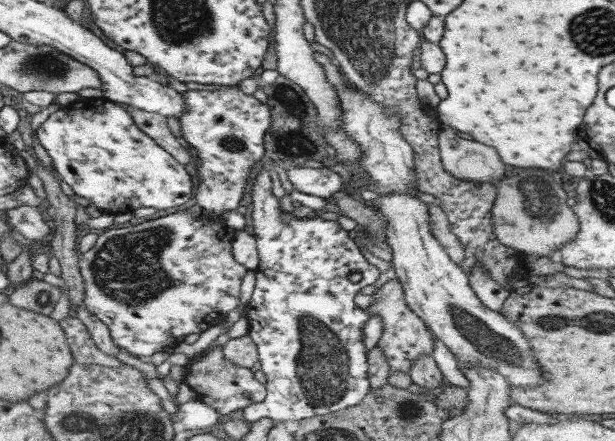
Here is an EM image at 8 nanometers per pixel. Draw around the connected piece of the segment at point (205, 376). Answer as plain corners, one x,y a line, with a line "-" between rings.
214,348
213,352
198,355
191,361
191,365
185,370
185,383
195,389
198,398
211,405
222,416
235,416
251,405
262,403
266,400
266,385
255,379
254,369
241,367
228,361
223,354
223,348

